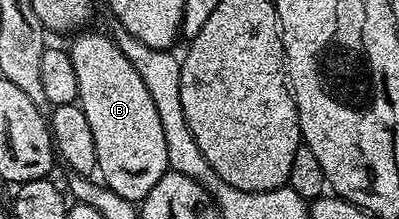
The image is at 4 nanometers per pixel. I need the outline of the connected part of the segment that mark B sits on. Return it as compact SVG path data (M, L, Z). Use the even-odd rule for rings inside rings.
M80 30L72 38L76 39L69 44L69 50L73 69L77 69L77 102L89 120L93 145L97 145L97 171L113 193L142 201L169 170L161 117L157 117L157 105L145 89L141 73L129 65L129 57L121 53L119 44L110 34L87 30Z

